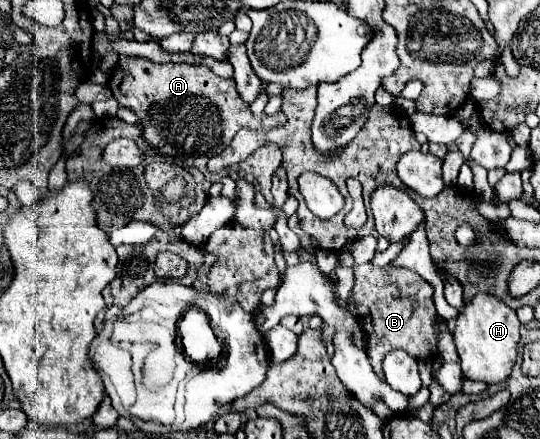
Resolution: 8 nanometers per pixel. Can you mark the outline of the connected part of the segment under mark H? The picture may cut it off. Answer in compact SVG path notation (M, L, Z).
M477 294L469 304L465 304L461 314L457 316L457 324L453 330L457 354L461 358L459 364L461 364L463 378L485 382L485 384L505 382L517 358L519 326L521 322L517 314L505 302L499 302L495 296Z

